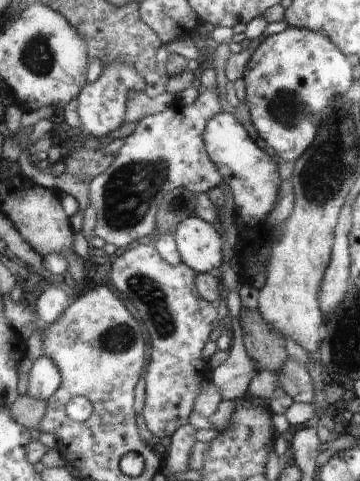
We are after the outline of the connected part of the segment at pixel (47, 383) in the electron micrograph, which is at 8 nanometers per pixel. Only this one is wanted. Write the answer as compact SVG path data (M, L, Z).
M44 354L34 362L29 379L28 395L37 400L49 400L62 386L63 372L53 358Z

